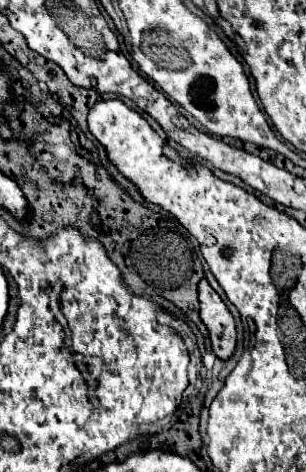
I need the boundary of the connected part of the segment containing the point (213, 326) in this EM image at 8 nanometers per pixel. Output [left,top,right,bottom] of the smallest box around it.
[199,278,237,360]

